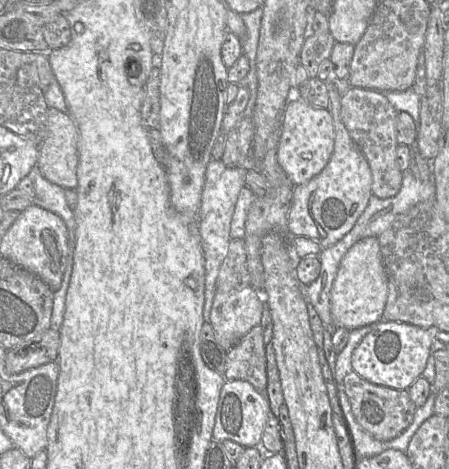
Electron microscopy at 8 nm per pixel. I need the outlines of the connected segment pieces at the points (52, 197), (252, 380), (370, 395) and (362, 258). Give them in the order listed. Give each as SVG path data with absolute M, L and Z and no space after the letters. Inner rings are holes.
M35 165L17 188L30 197L32 204L58 215L67 228L67 249L75 246L76 222L65 199L65 189L46 180ZM71 236L71 246L70 237Z
M260 325L251 329L227 352L224 377L227 381L247 381L257 391L265 393L267 358L263 329Z
M354 370L345 376L344 387L356 421L374 439L390 441L412 424L417 407L407 390L373 384L361 378Z
M367 237L354 244L343 257L330 293L330 309L334 328L349 331L383 320L388 297L388 280L379 239Z

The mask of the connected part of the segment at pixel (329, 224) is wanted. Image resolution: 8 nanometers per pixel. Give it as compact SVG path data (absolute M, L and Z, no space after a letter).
M327 84L327 90L330 97L328 110L336 133L334 151L328 164L318 175L304 184L295 186L287 224L287 231L291 235L313 239L322 248L334 245L354 227L372 195L369 163L342 122L342 95L332 84Z

